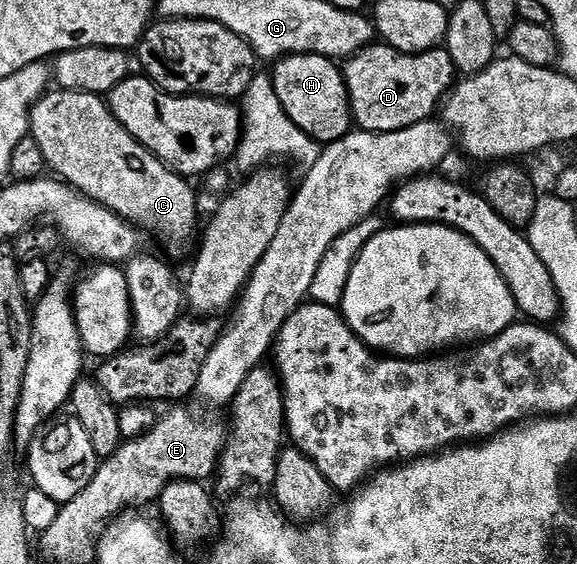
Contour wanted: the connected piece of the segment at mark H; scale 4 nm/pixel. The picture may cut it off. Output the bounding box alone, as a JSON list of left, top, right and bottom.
[270,53,353,146]

